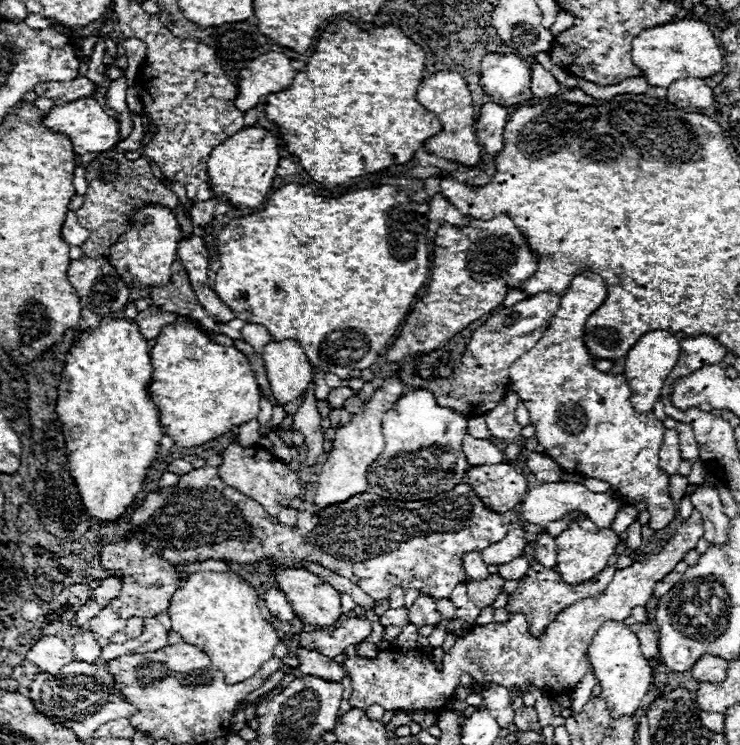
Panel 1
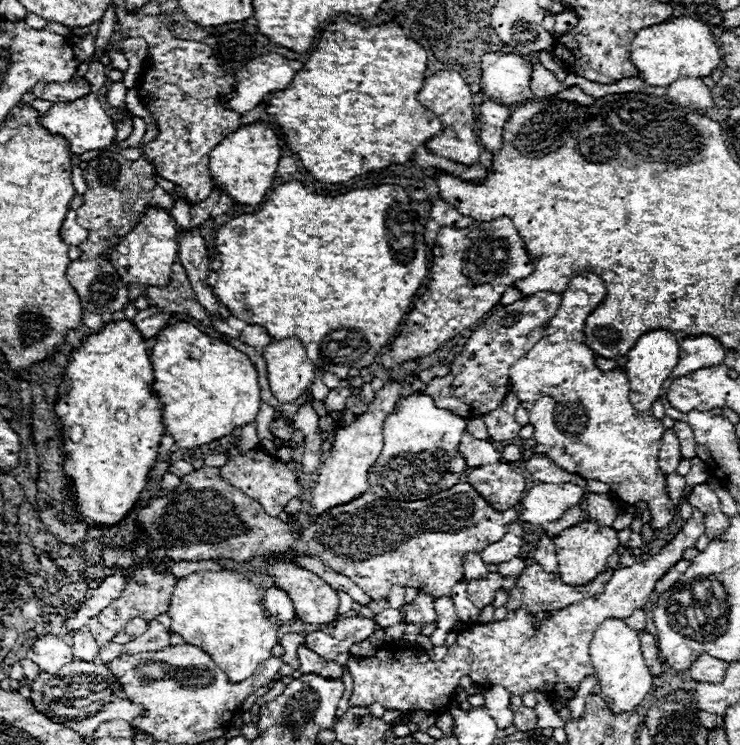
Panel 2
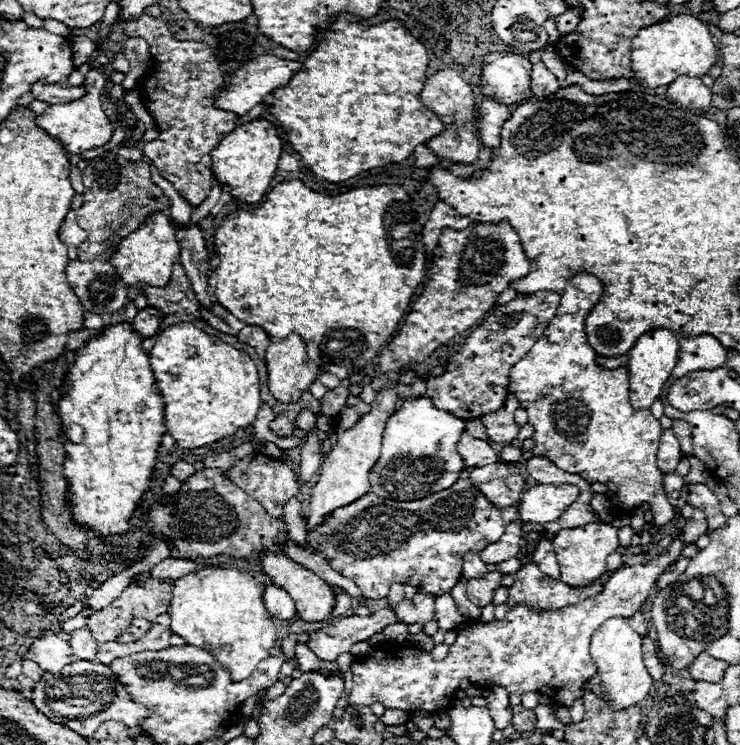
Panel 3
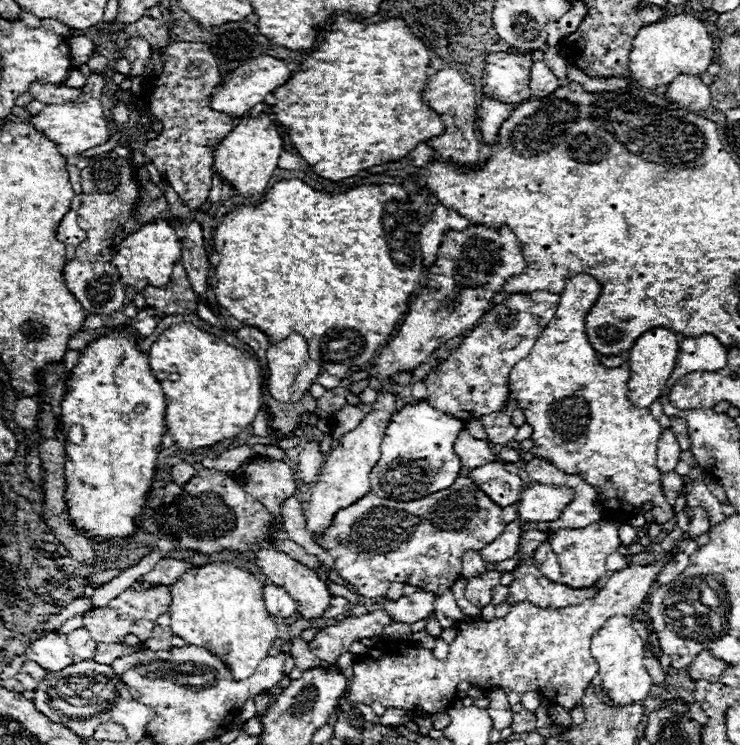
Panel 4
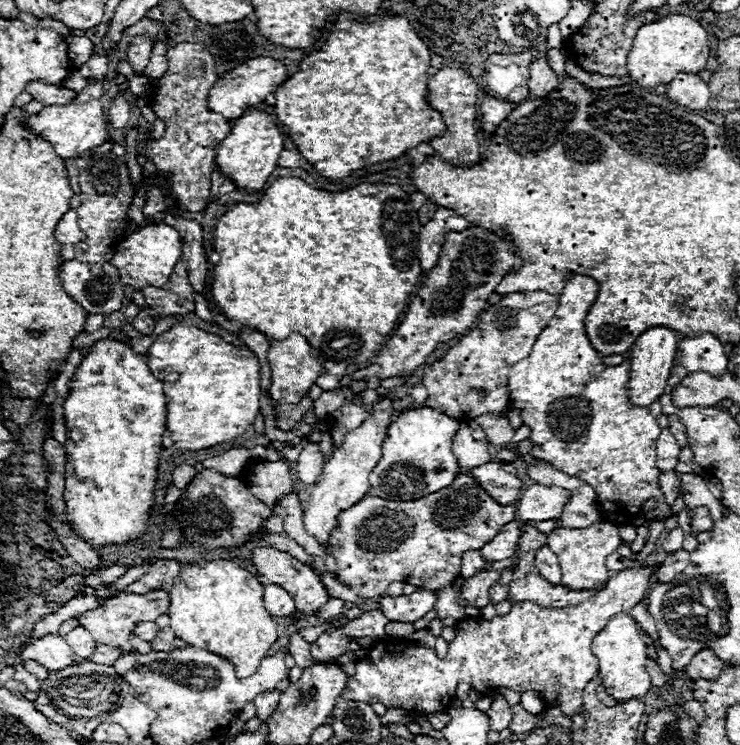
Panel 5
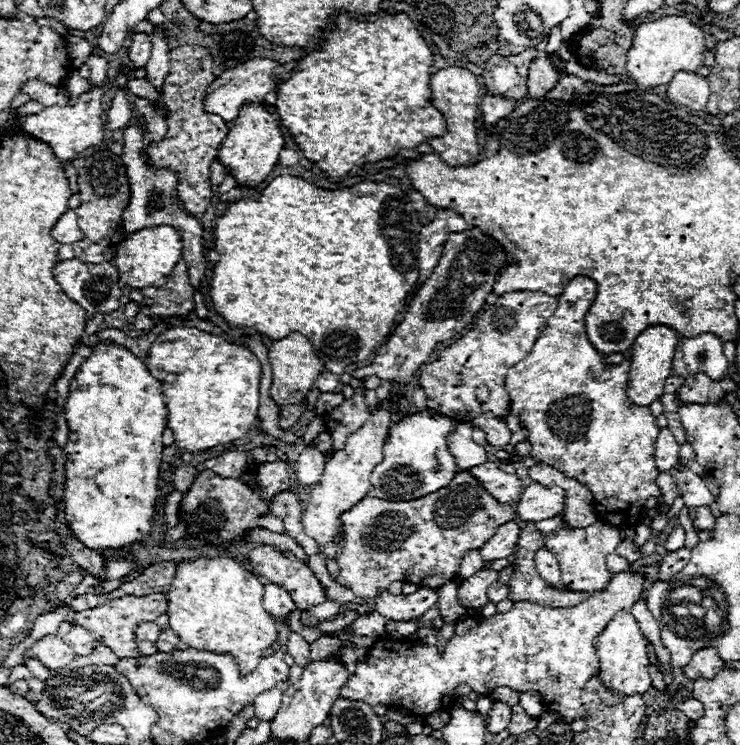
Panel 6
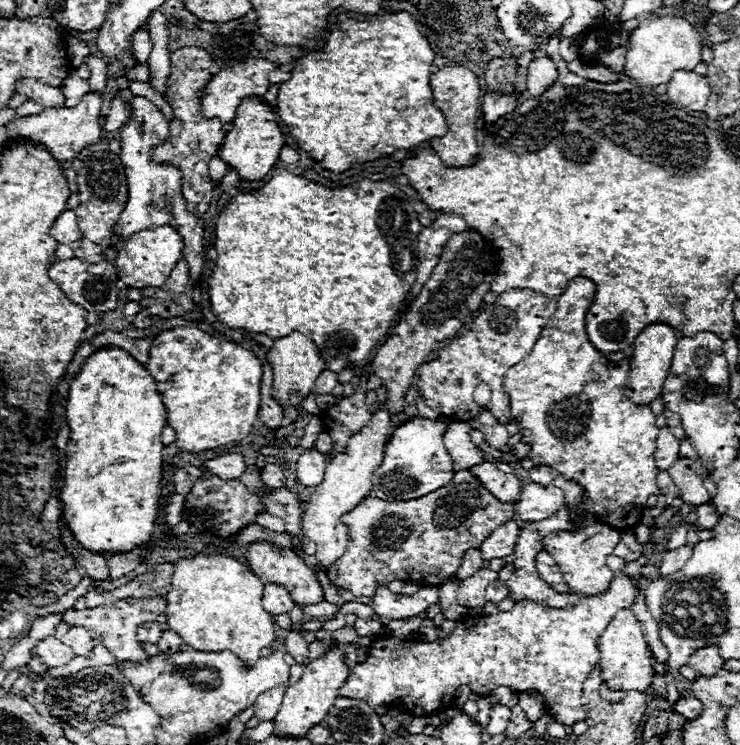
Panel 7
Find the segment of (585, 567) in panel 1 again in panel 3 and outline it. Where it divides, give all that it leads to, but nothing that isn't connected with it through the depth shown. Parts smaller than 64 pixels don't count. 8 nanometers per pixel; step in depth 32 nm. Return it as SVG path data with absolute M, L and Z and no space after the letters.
M586 524L586 526L578 526L578 528L566 528L560 530L554 538L554 552L558 556L558 564L560 564L560 580L570 584L570 586L586 586L592 584L594 580L598 580L600 576L604 576L606 570L606 558L616 552L618 544L618 530L610 524Z

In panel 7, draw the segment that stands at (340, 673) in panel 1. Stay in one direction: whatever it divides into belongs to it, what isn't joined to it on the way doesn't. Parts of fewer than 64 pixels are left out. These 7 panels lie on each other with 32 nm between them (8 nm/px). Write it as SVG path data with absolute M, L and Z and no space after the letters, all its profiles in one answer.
M288 632L286 650L296 660L296 664L304 664L308 660L308 642L298 632Z

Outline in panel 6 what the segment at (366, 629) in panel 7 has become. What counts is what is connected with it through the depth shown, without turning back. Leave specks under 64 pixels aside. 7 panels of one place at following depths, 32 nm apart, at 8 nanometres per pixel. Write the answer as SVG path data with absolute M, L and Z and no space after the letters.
M376 610L368 612L366 616L360 616L356 618L350 626L346 626L344 630L346 632L352 632L356 636L372 636L372 638L378 638L384 634L384 626L386 626L386 618L382 614L378 614Z

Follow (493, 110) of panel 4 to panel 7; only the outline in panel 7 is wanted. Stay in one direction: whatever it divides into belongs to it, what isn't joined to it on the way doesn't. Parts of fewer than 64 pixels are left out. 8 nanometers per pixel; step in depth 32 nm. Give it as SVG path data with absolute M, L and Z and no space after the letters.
M490 92L490 94L486 94L486 96L482 98L480 110L482 110L486 122L496 122L500 116L512 112L516 106L518 106L518 98Z

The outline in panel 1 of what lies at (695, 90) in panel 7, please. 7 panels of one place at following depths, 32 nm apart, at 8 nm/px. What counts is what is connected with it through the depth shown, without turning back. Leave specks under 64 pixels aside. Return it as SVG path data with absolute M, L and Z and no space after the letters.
M678 78L668 86L666 100L680 108L708 108L714 104L714 94L702 78Z

